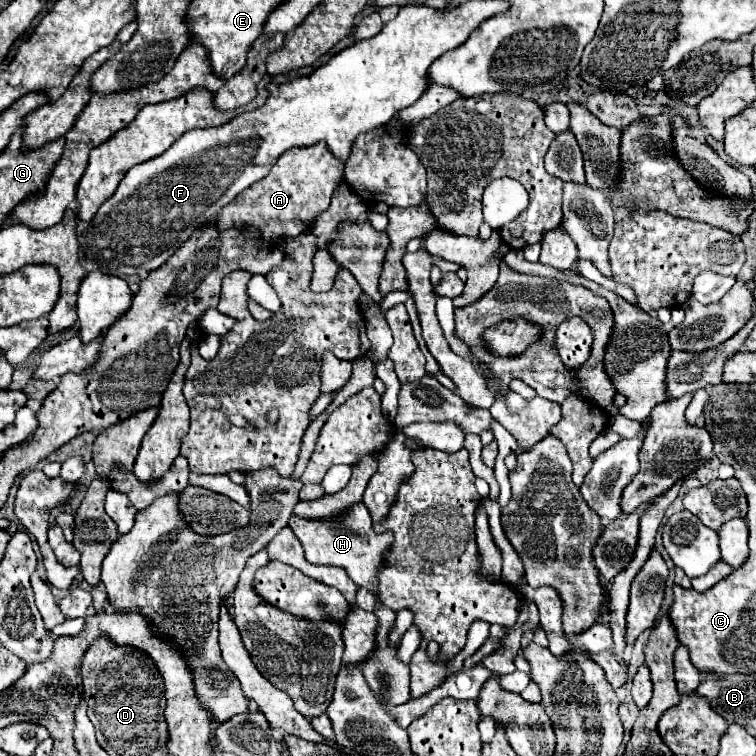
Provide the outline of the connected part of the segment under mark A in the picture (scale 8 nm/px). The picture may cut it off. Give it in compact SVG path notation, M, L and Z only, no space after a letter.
M311 144L307 148L287 150L271 168L271 172L239 194L217 218L219 228L241 228L243 224L257 226L263 232L263 244L269 248L279 246L287 236L297 236L311 230L313 220L327 210L333 190L343 178L343 164L327 152L327 144Z

